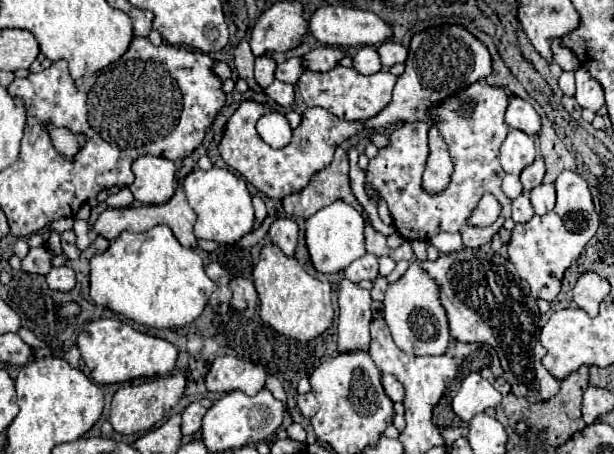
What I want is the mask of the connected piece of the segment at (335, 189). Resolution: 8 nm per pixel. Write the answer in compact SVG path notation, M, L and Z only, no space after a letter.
M342 147L336 149L332 163L328 167L320 169L304 189L286 195L282 199L282 207L288 217L308 219L316 211L320 211L322 207L326 207L338 199L344 199L350 205L354 205L356 209L360 209L360 203L356 201L356 197L352 195L352 189L350 189L348 155Z

